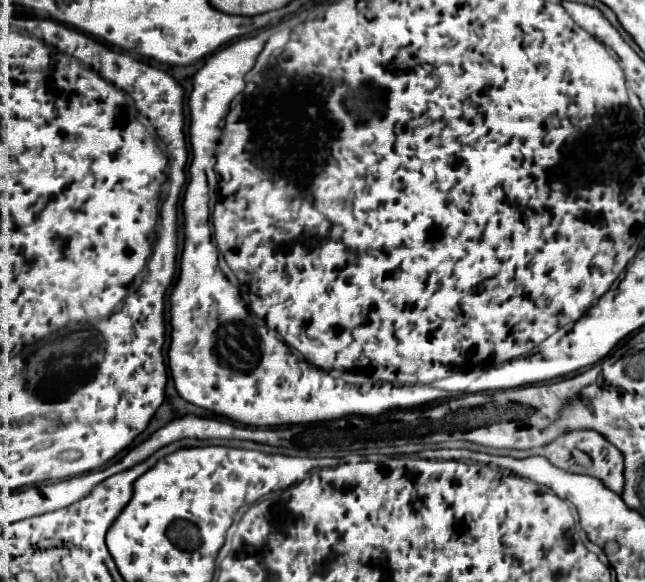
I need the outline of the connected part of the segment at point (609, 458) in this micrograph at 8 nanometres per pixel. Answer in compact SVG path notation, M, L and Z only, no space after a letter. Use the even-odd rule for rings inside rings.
M570 432L570 434L564 434L560 436L556 442L548 444L548 446L542 446L542 448L532 448L532 450L498 450L498 454L504 454L504 456L512 456L512 458L528 458L528 456L544 456L546 460L550 460L554 466L560 466L562 468L562 448L566 448L568 452L574 452L574 450L580 450L584 454L590 456L592 464L588 468L582 468L584 474L590 474L590 476L596 476L600 478L610 490L622 494L622 484L624 484L624 478L622 478L622 454L618 448L614 448L604 436L600 436L598 432Z

